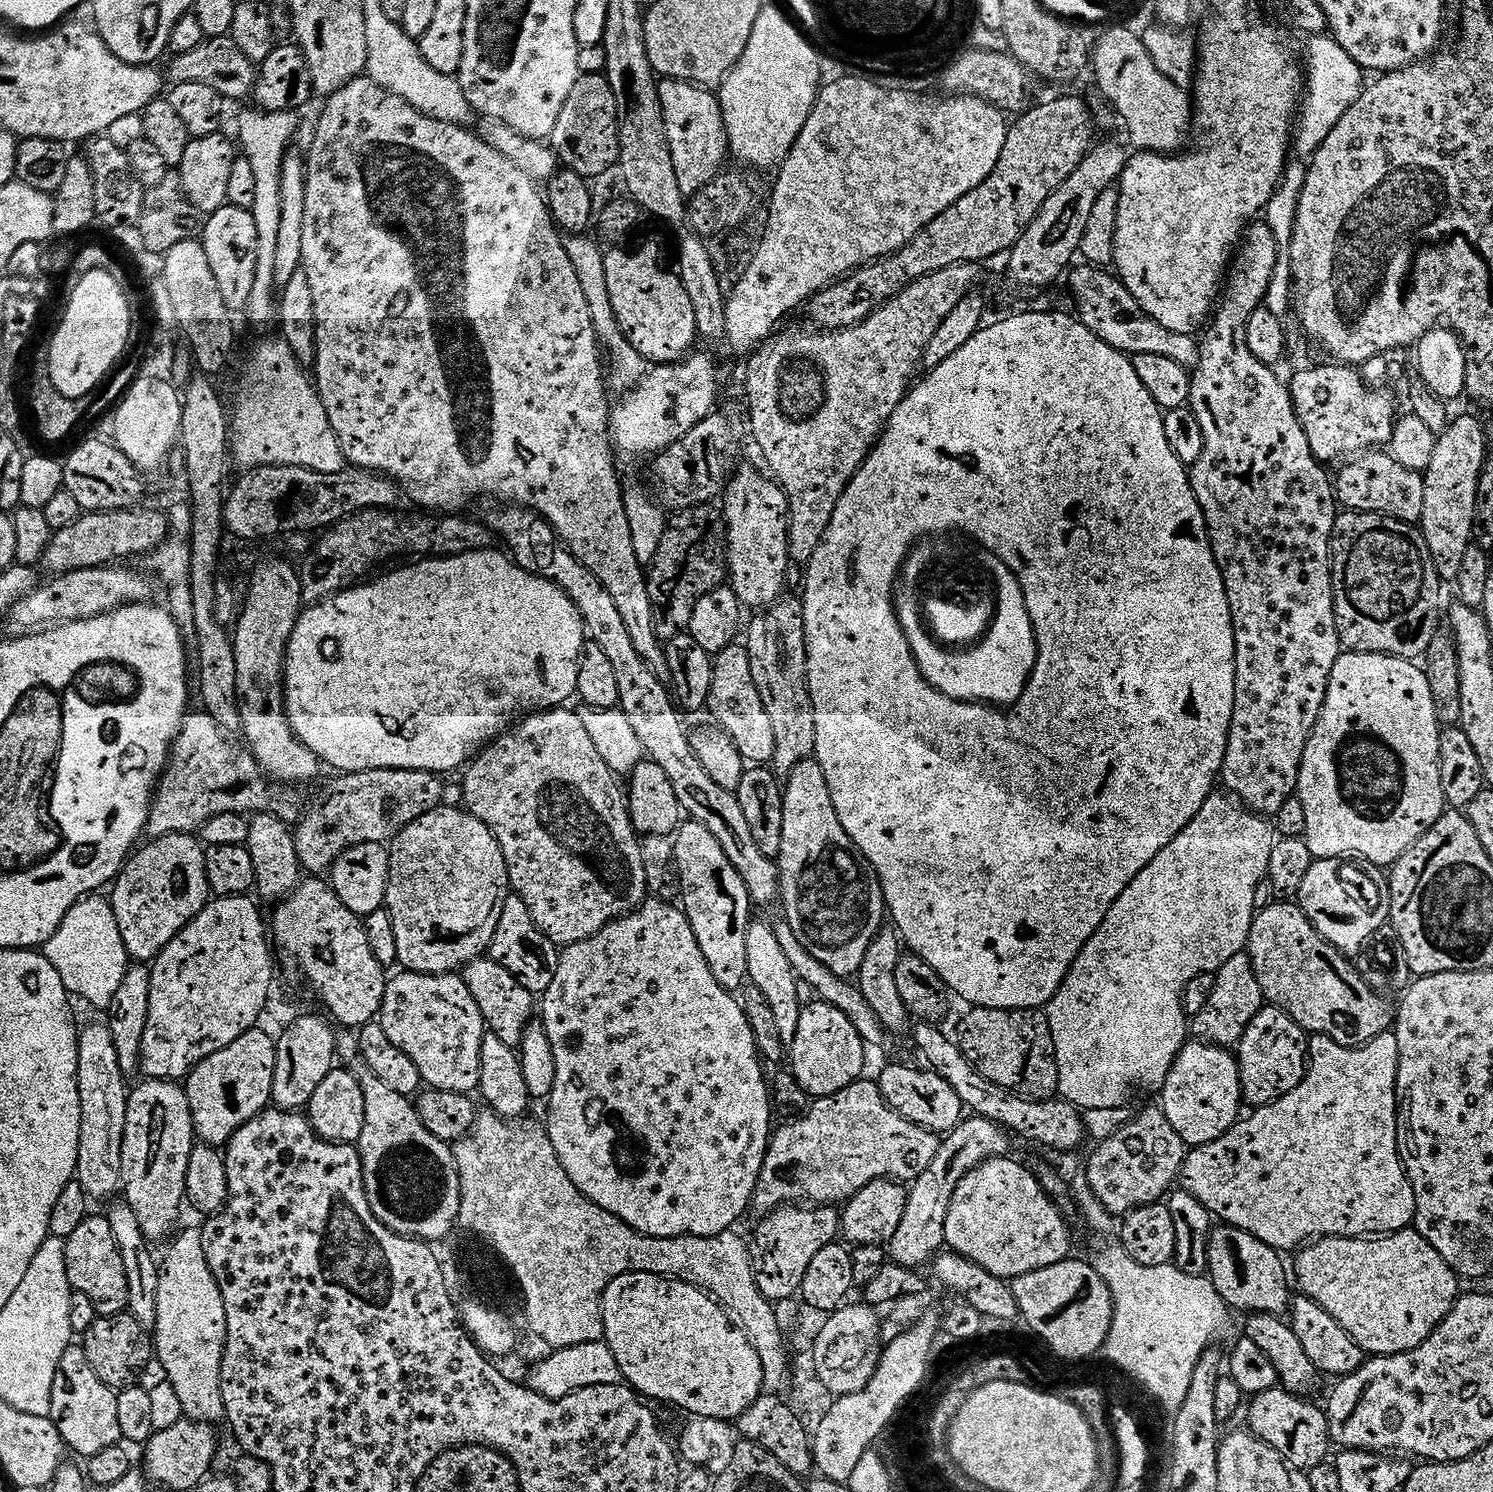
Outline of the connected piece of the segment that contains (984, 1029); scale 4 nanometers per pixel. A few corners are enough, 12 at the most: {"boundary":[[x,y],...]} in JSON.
{"boundary":[[973,1007],[958,1043],[1021,1096],[1057,1095],[1050,1022],[1035,1008]]}

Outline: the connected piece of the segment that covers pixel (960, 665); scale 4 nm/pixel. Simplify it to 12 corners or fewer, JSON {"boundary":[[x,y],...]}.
{"boundary":[[993,563],[994,630],[971,654],[924,635],[916,665],[950,696],[1011,706],[1037,644],[1024,590]]}

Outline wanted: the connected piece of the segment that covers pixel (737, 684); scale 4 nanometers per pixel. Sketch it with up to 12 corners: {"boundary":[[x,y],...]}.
{"boundary":[[743,643],[715,653],[707,711],[752,766],[773,727]]}

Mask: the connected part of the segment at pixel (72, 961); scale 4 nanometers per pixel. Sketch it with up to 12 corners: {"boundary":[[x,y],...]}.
{"boundary":[[79,900],[42,954],[77,1001],[112,1007],[129,970],[111,903]]}

